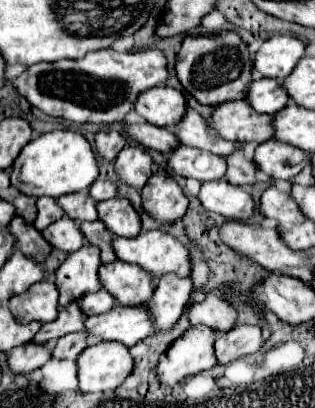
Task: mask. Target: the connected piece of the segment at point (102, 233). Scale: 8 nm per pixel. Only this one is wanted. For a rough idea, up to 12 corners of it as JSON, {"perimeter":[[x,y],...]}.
{"perimeter":[[82,222],[84,238],[100,248],[100,260],[114,262],[112,238],[102,222]]}

